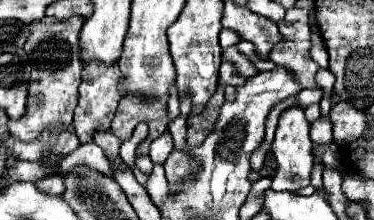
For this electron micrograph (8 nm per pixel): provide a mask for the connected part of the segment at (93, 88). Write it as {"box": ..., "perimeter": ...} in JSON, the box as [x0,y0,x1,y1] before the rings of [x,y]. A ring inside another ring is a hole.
{"box":[73,60,123,142],"perimeter":[[[97,60],[87,62],[87,66],[81,72],[81,86],[79,86],[79,104],[75,108],[73,126],[81,142],[91,142],[95,130],[109,130],[113,114],[117,110],[117,104],[123,96],[119,96],[119,72],[117,62],[115,64],[99,64]]]}

